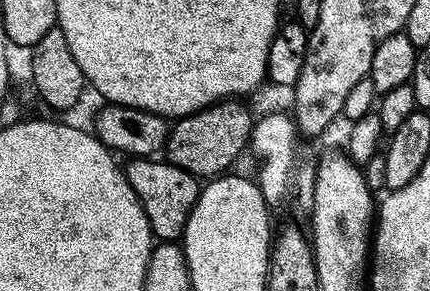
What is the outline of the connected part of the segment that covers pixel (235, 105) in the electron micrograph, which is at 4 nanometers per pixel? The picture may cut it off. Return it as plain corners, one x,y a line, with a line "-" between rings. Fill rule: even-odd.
240,99
218,101
209,109
199,109
189,117
181,117
169,128
166,160
174,167
198,179
215,179
228,169
249,148
254,116

